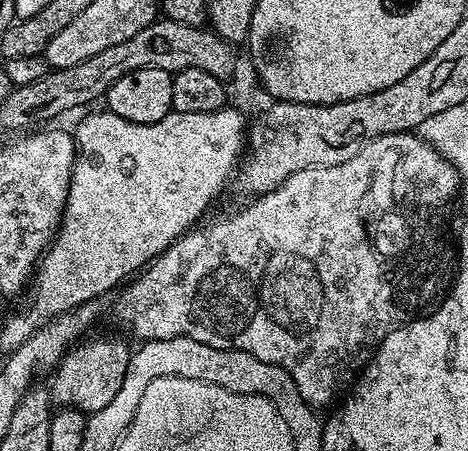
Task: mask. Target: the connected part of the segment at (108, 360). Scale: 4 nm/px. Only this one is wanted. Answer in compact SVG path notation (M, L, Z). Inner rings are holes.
M97 336L94 340L89 339L85 338L74 344L51 376L52 399L60 407L77 408L86 414L103 410L103 406L109 405L111 398L119 394L119 386L123 386L123 378L127 378L131 355L128 339L120 340L117 336Z

